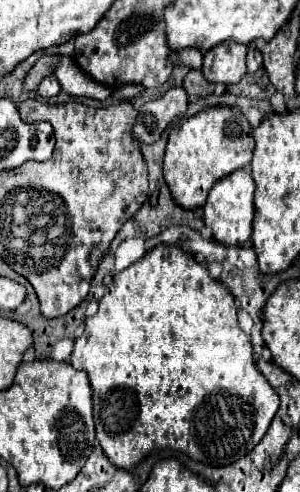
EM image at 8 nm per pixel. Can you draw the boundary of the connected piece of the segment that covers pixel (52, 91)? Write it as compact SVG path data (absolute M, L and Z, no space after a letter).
M50 75L50 77L46 77L42 83L40 83L40 87L38 87L38 93L42 95L42 97L54 97L54 95L58 95L60 93L60 83L58 83L58 79L54 77L54 75Z

